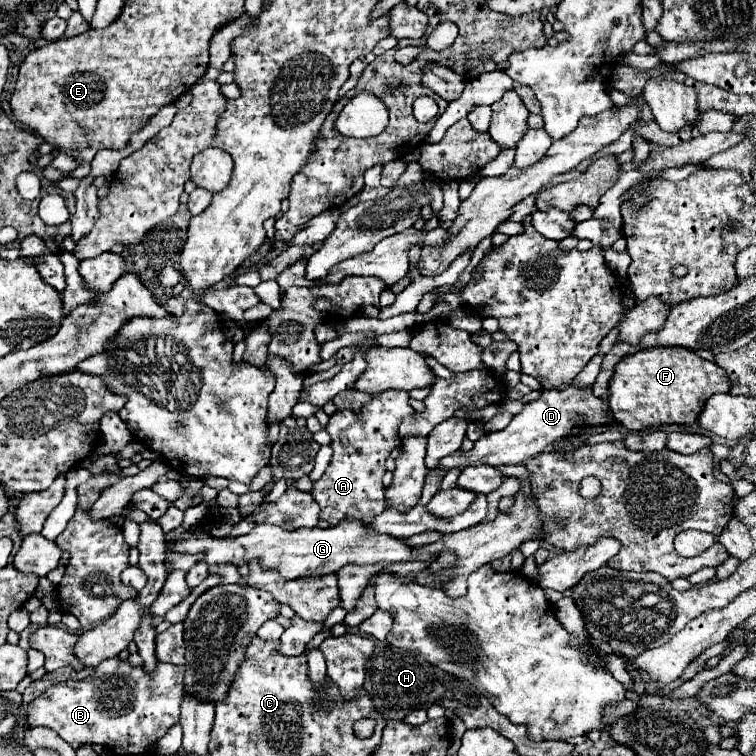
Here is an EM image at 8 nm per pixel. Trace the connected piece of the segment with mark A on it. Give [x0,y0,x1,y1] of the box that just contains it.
[311,390,413,525]

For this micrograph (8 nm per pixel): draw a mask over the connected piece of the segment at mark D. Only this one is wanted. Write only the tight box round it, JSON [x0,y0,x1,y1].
[437,385,611,471]

